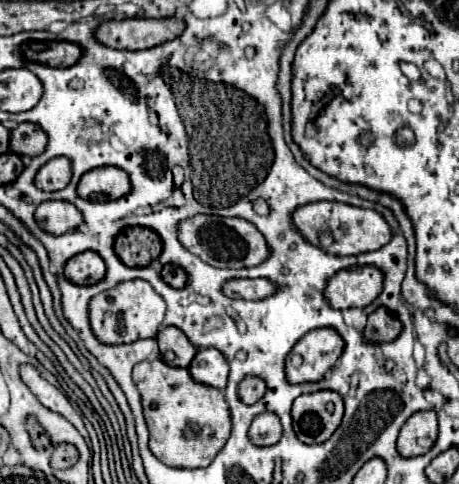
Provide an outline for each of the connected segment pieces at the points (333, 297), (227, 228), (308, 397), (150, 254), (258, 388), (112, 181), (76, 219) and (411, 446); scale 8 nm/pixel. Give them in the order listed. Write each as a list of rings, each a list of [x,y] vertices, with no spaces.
[[[355,266],[341,270],[327,280],[325,298],[337,310],[365,308],[383,288],[383,272],[375,266]]]
[[[197,214],[195,218],[187,218],[179,222],[179,242],[183,242],[183,248],[187,248],[191,254],[199,256],[203,262],[215,268],[257,266],[269,256],[265,238],[251,222],[243,218],[221,218],[221,216]]]
[[[321,390],[303,394],[293,402],[293,430],[305,444],[321,444],[331,438],[343,418],[343,398],[337,392]]]
[[[131,226],[117,234],[113,248],[125,266],[149,266],[155,258],[159,258],[163,244],[153,230]]]
[[[247,376],[247,378],[243,378],[241,382],[239,382],[239,400],[243,402],[243,404],[255,404],[257,400],[261,400],[263,398],[263,394],[265,394],[265,382],[261,380],[261,378],[257,378],[257,376]]]
[[[105,166],[105,168],[95,168],[83,174],[77,186],[77,194],[85,200],[95,200],[95,202],[109,202],[125,196],[131,190],[129,176],[115,166]]]
[[[43,202],[35,210],[35,220],[41,230],[51,236],[61,236],[75,230],[83,222],[83,216],[71,202]]]
[[[417,412],[401,428],[397,438],[397,452],[403,458],[421,456],[437,440],[437,414],[435,412]]]

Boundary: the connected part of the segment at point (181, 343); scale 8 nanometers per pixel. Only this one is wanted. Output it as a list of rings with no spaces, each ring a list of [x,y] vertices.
[[[163,328],[157,334],[157,342],[159,342],[159,352],[165,364],[169,366],[179,366],[179,368],[187,368],[189,362],[193,360],[197,348],[187,340],[187,336],[175,328]]]

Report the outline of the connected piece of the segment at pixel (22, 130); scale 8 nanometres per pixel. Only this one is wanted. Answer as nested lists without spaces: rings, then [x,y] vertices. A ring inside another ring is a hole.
[[[31,122],[19,124],[15,130],[11,130],[11,142],[9,148],[11,152],[19,156],[39,156],[47,146],[47,134]]]

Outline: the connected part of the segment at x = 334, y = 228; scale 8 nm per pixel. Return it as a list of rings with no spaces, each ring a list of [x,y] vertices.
[[[311,202],[299,206],[297,210],[293,210],[291,220],[307,242],[335,256],[357,256],[373,252],[391,240],[391,230],[381,214],[377,214],[375,210],[363,210],[341,202]]]

